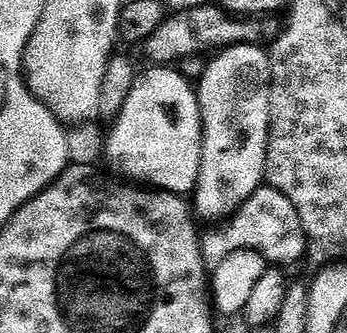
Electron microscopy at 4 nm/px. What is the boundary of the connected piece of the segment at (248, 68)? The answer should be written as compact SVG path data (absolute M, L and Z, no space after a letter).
M238 43L236 47L224 47L214 56L215 60L208 62L204 69L204 75L197 82L197 94L199 96L199 108L201 109L201 121L203 122L203 156L201 157L201 169L199 170L199 186L193 192L193 211L200 220L215 219L211 221L226 221L235 212L253 197L257 188L264 186L267 174L267 138L269 137L269 97L271 96L271 57L262 46L253 43Z

